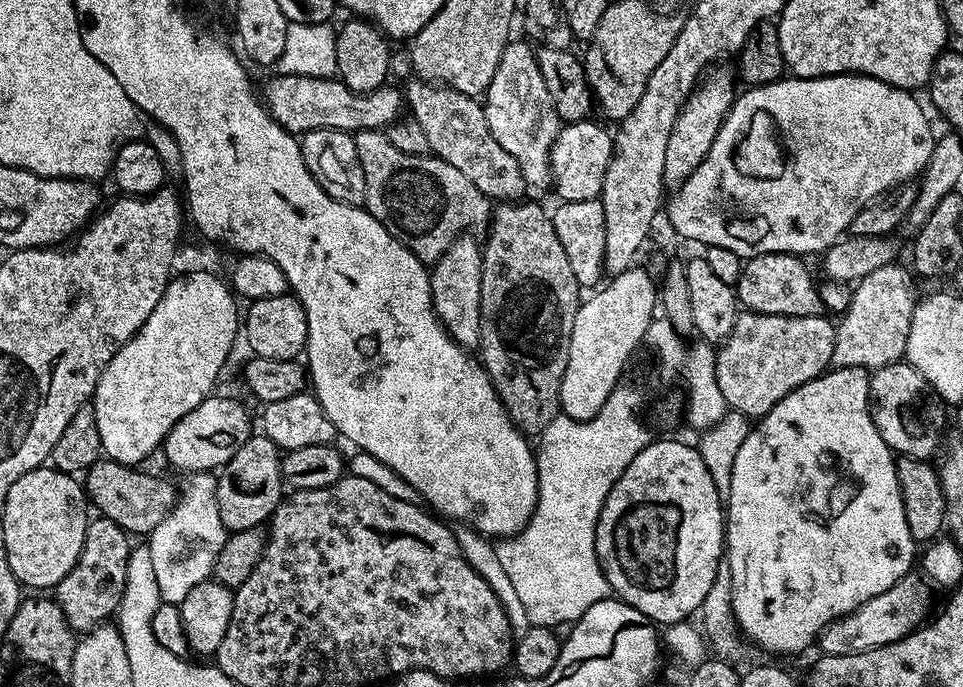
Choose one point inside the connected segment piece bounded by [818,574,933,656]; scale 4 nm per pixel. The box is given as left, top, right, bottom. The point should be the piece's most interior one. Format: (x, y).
(889, 617)

